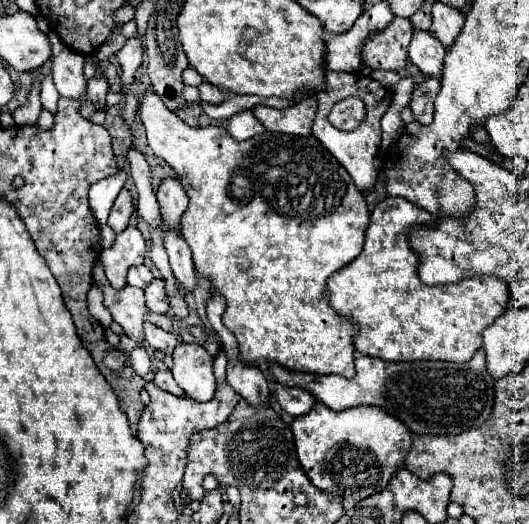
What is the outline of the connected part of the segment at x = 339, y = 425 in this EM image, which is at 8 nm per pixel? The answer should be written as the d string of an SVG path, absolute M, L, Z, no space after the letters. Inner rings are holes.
M316 402L308 414L294 418L292 434L294 434L298 460L306 476L310 478L310 482L324 492L334 492L336 496L342 496L342 498L350 496L354 500L362 500L384 490L390 476L398 468L402 468L404 458L412 446L410 430L398 418L394 418L392 414L384 412L378 406L358 406L358 408L334 412L322 402Z

